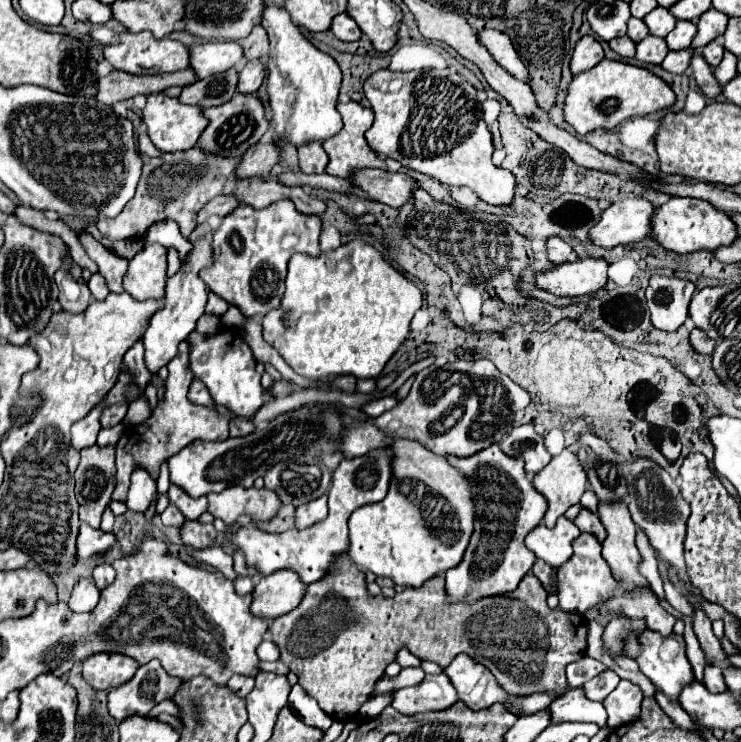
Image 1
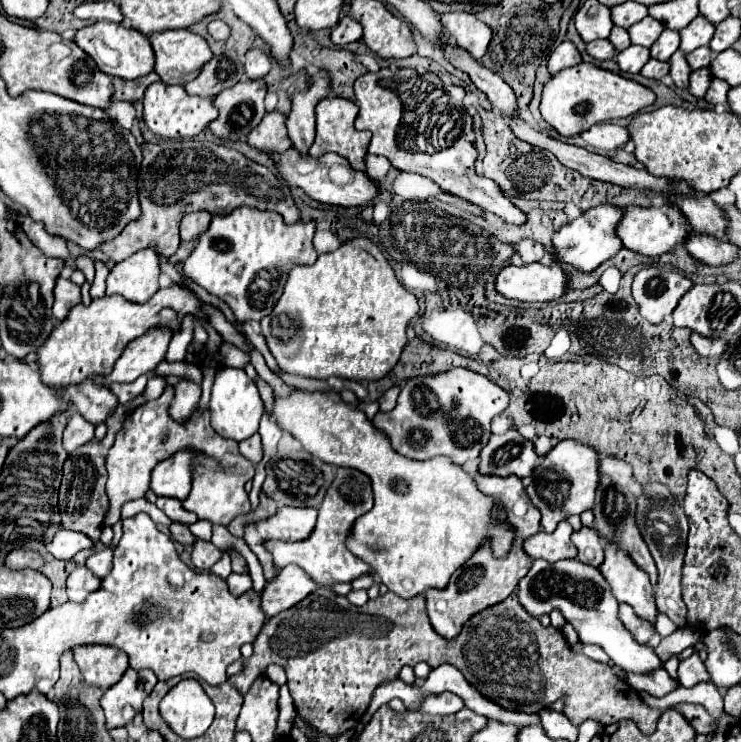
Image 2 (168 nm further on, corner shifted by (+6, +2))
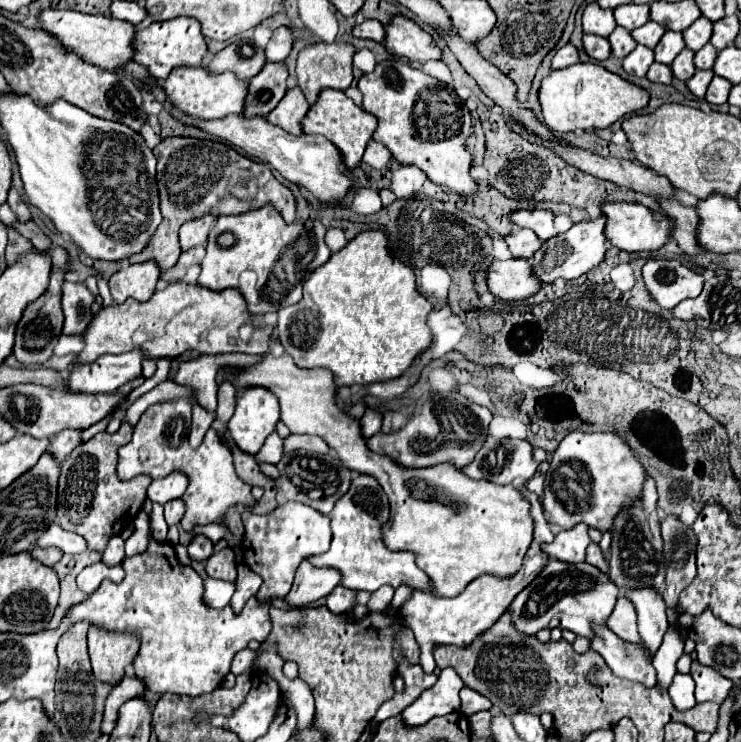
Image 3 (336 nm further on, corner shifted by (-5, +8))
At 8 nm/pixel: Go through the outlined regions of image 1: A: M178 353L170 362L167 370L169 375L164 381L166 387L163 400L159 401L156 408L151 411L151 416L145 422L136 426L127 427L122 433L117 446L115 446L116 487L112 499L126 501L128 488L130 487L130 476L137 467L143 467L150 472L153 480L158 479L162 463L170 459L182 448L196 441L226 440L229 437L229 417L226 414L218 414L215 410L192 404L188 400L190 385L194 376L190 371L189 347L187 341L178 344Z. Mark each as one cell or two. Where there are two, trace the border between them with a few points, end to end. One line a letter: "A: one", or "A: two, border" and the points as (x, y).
A: one

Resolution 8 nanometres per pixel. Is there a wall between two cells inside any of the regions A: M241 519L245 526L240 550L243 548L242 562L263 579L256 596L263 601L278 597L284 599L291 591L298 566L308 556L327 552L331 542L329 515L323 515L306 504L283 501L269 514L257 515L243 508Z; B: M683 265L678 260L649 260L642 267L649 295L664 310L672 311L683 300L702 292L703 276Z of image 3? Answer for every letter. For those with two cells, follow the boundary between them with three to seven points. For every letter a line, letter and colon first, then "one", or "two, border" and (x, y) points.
A: one
B: one

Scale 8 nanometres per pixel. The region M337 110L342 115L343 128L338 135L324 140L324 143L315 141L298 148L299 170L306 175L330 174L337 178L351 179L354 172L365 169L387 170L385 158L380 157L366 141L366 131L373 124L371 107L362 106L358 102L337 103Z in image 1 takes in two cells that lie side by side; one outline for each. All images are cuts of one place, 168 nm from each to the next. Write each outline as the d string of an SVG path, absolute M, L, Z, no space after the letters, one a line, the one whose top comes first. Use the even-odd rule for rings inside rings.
M358 102L337 103L337 110L342 115L343 128L338 135L333 138L324 140L322 146L329 157L326 166L326 174L330 174L337 178L351 179L354 172L365 169L387 170L385 158L380 157L373 148L370 148L366 141L366 131L373 124L373 111L371 107L362 106Z
M322 143L304 144L298 148L299 170L306 175L323 174L326 171L329 157Z

